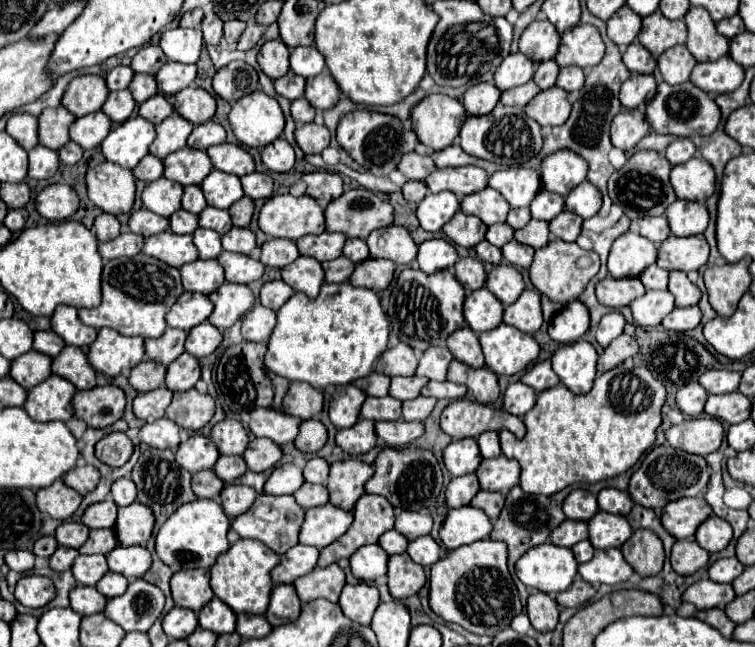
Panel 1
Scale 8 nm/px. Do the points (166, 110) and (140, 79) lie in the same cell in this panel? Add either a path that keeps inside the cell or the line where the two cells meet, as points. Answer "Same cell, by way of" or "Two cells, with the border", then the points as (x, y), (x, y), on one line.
Two cells, with the border (140, 105), (143, 102), (149, 100), (149, 98), (155, 96), (155, 94), (158, 94), (159, 92)

